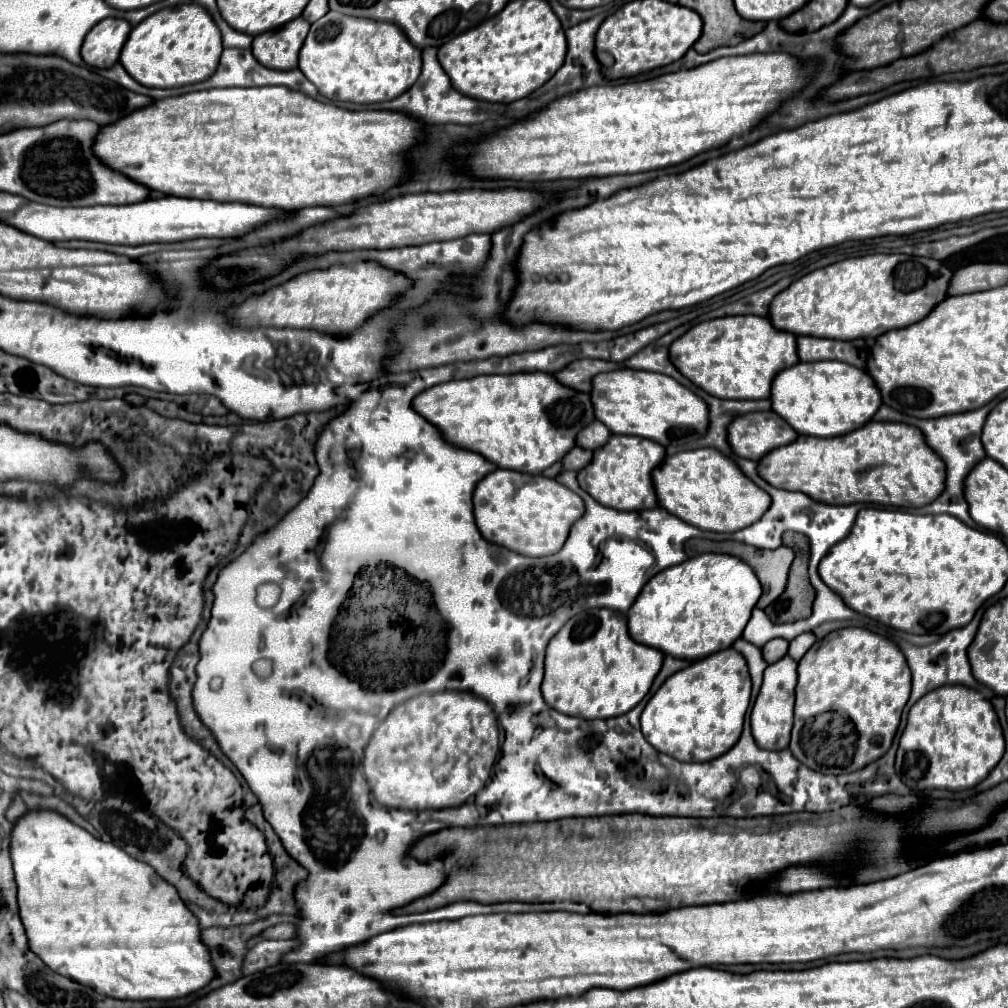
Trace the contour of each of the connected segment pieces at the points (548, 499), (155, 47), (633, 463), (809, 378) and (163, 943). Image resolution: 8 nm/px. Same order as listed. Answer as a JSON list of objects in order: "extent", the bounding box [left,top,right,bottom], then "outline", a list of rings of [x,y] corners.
[{"extent":[474,468,582,556],"outline":[[[496,468],[482,478],[474,490],[474,516],[482,536],[524,556],[556,554],[564,546],[570,526],[582,518],[582,514],[582,498],[558,480],[542,474],[534,476]]]},{"extent":[120,4,222,88],"outline":[[[182,4],[164,8],[136,28],[132,28],[128,42],[122,48],[120,64],[140,84],[150,88],[178,88],[210,78],[222,54],[220,30],[212,16],[198,4]]]},{"extent":[578,436,666,510],"outline":[[[612,436],[606,446],[594,452],[592,462],[578,472],[580,486],[600,504],[614,510],[646,510],[656,508],[658,498],[654,492],[652,470],[664,462],[666,448],[646,438]]]},{"extent":[772,362,882,436],"outline":[[[800,362],[782,370],[772,384],[772,410],[778,412],[798,434],[806,436],[842,436],[862,428],[878,412],[882,396],[866,370],[846,362]]]},{"extent":[10,808,214,1000],"outline":[[[34,808],[34,810],[28,810],[24,816],[20,816],[10,834],[10,858],[12,858],[16,884],[18,884],[20,918],[26,928],[26,934],[28,934],[30,950],[36,952],[42,958],[42,962],[48,968],[52,968],[54,972],[58,972],[78,984],[86,984],[86,986],[94,988],[96,992],[102,992],[104,996],[112,996],[112,998],[120,998],[120,1000],[150,1000],[150,998],[172,1000],[172,998],[180,998],[180,996],[186,996],[186,994],[192,994],[192,992],[204,988],[214,978],[214,968],[210,964],[210,956],[208,956],[204,944],[200,942],[198,920],[182,904],[176,888],[172,884],[168,884],[162,876],[158,876],[154,872],[154,868],[150,868],[148,864],[134,860],[132,856],[128,856],[124,850],[116,848],[114,844],[94,838],[88,830],[84,830],[78,824],[74,824],[72,820],[64,818],[60,812],[54,812],[50,808]]]}]

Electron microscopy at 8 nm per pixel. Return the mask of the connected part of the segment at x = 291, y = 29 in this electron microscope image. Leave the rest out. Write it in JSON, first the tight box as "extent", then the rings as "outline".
{"extent":[252,18,310,70],"outline":[[[296,18],[278,30],[270,30],[254,36],[252,52],[260,64],[274,70],[290,70],[298,66],[298,52],[304,44],[310,24],[304,18]]]}

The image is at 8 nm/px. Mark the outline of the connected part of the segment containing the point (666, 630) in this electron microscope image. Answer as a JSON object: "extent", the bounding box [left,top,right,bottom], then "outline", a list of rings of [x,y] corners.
{"extent":[628,554,762,658],"outline":[[[700,554],[658,572],[628,610],[630,636],[638,644],[678,658],[704,658],[730,648],[742,636],[762,586],[748,564],[728,554]]]}

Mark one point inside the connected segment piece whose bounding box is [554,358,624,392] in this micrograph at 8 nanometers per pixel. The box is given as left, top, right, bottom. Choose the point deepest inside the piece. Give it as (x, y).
(578, 375)

